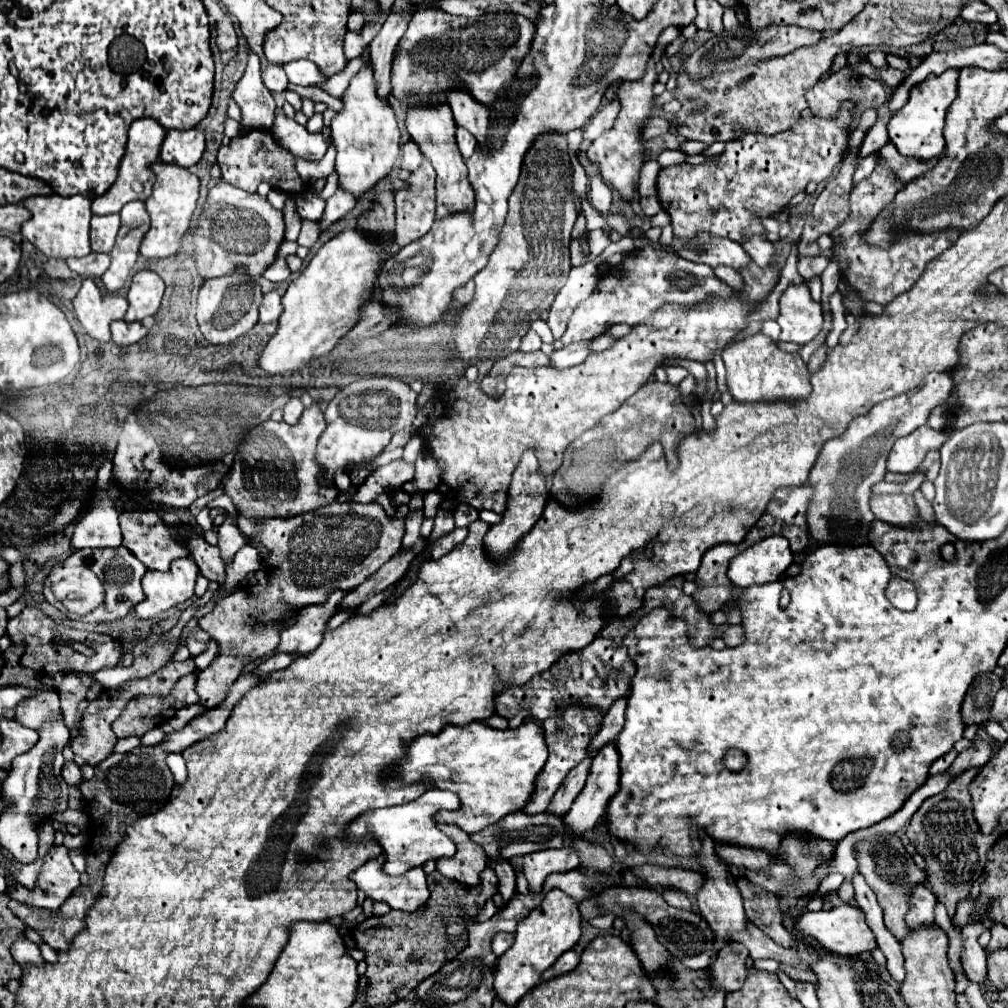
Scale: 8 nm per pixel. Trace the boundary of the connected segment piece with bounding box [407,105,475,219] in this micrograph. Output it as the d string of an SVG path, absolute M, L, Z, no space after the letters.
M447 105L411 109L407 115L407 131L411 139L419 143L425 159L429 159L437 171L437 219L453 213L469 213L475 207L475 195L467 179L465 161L455 147L455 121L451 109Z

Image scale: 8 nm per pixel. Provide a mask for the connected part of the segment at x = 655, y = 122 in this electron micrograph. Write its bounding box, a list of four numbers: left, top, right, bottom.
[643,118,671,141]

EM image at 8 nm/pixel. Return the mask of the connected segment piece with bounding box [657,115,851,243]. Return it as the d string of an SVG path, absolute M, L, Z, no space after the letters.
M839 115L839 119L819 119L819 117L811 117L811 119L799 119L799 123L795 123L795 129L789 129L789 131L783 131L783 133L777 133L777 135L743 135L731 143L725 145L725 151L719 159L717 165L689 165L689 163L681 163L681 165L673 165L673 167L663 167L659 171L659 177L657 177L657 191L661 193L659 201L663 205L663 209L671 215L671 225L673 225L673 235L679 237L679 239L693 239L697 237L697 233L705 231L705 233L711 233L711 235L717 235L717 237L727 237L731 241L737 241L737 243L743 243L745 239L749 239L751 235L763 235L767 233L761 219L763 217L769 217L773 213L779 213L783 211L789 201L807 187L807 183L811 181L811 177L829 177L831 171L841 163L841 153L845 149L845 143L847 143L847 137L849 137L849 131L843 131L843 125L841 123L849 123L851 121L851 115Z

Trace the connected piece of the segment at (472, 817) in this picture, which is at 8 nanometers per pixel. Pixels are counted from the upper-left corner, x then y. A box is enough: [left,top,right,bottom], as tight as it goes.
[385,721,547,833]

